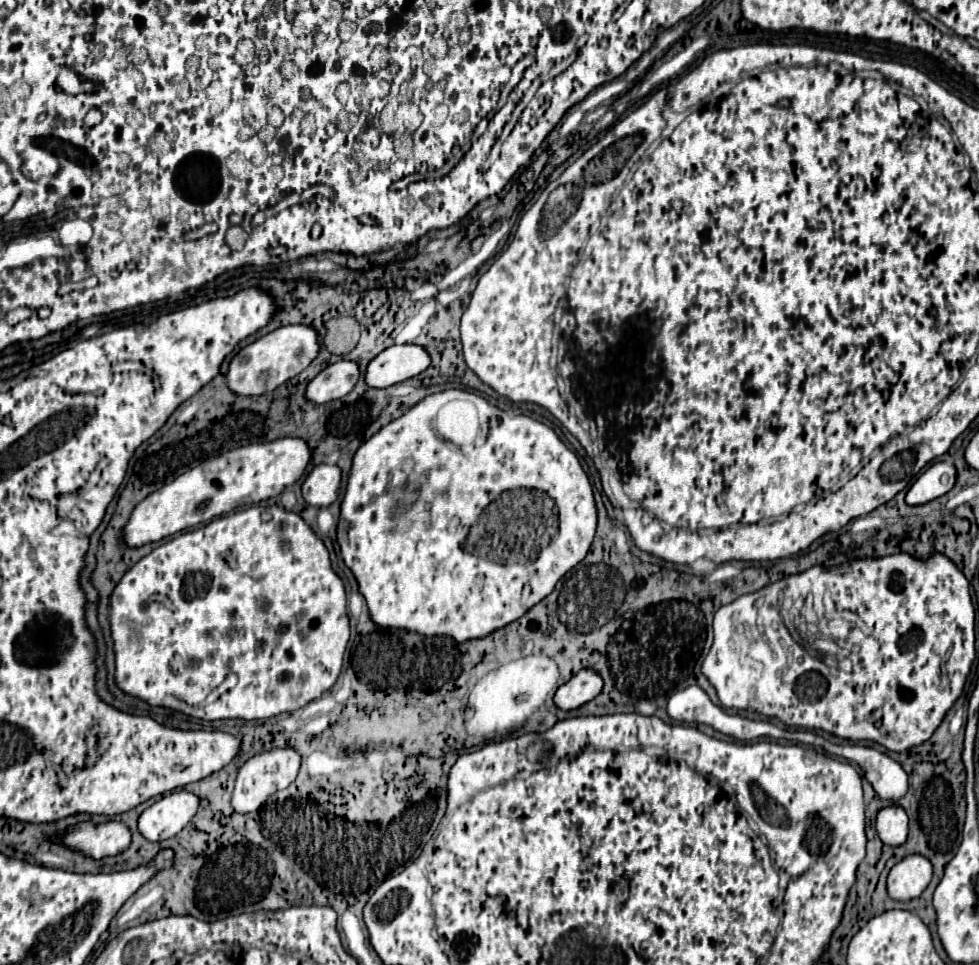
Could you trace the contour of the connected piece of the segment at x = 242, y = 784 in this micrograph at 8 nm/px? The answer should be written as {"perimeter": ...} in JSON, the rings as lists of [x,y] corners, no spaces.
{"perimeter":[[[276,748],[272,752],[262,752],[250,758],[238,772],[236,786],[232,792],[232,808],[238,814],[250,814],[258,810],[274,792],[284,790],[288,784],[292,784],[294,778],[298,776],[298,770],[300,770],[300,756],[292,748],[284,748],[284,750]]]}

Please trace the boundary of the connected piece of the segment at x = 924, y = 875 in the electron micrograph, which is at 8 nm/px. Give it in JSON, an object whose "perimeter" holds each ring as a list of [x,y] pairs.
{"perimeter":[[[912,854],[900,860],[888,874],[888,894],[892,900],[908,902],[918,898],[932,880],[932,864],[920,856]]]}

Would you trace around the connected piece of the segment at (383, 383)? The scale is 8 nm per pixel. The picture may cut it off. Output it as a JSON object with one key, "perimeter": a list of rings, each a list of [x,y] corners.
{"perimeter":[[[402,344],[380,352],[366,366],[364,382],[372,388],[388,388],[418,376],[430,366],[430,356],[422,346]]]}

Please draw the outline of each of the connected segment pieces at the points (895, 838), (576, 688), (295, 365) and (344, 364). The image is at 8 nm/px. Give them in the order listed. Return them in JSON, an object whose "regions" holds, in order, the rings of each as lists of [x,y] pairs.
{"regions":[[[[900,806],[882,808],[876,816],[876,830],[884,844],[900,846],[908,836],[908,816]]],[[[580,670],[564,686],[558,688],[554,702],[560,710],[576,710],[582,704],[594,700],[602,690],[602,678],[594,670]]],[[[282,326],[256,342],[244,346],[228,364],[226,384],[232,394],[238,396],[258,396],[264,392],[272,392],[282,386],[286,380],[300,374],[314,358],[318,356],[318,334],[310,326]]],[[[350,360],[334,362],[308,382],[304,396],[314,404],[326,404],[326,402],[338,400],[354,388],[354,384],[358,382],[358,376],[360,372],[356,362],[350,362]]]]}

